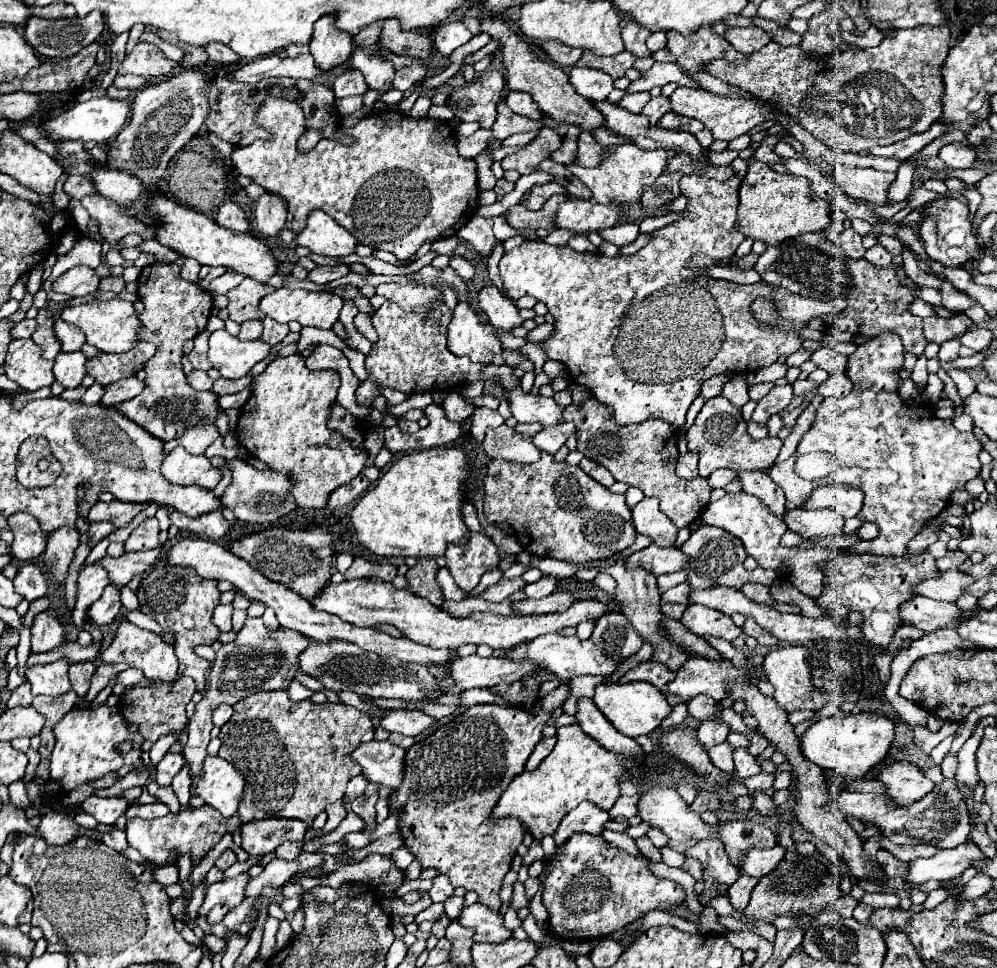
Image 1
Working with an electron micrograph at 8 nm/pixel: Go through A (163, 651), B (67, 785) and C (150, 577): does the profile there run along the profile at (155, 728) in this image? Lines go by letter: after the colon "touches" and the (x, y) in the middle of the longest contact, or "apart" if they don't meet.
A: touches (168, 682)
B: touches (123, 715)
C: touches (192, 679)

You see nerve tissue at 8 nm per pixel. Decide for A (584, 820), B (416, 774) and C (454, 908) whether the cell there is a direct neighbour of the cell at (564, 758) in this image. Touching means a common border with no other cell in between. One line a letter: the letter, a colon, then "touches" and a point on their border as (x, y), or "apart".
A: touches (576, 806)
B: touches (500, 798)
C: apart

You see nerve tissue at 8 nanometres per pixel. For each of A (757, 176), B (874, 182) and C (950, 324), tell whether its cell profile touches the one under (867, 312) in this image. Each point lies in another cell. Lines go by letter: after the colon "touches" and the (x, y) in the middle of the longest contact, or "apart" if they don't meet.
A: touches (795, 235)
B: apart
C: touches (923, 333)

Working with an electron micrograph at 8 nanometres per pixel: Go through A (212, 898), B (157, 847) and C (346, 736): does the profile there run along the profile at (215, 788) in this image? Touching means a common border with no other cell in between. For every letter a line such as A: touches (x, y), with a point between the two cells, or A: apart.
A: apart
B: touches (219, 811)
C: touches (236, 771)

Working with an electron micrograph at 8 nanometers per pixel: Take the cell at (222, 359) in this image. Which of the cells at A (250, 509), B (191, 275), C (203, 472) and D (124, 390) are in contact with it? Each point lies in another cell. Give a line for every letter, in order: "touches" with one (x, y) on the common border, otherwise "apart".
A: apart
B: apart
C: apart
D: apart

